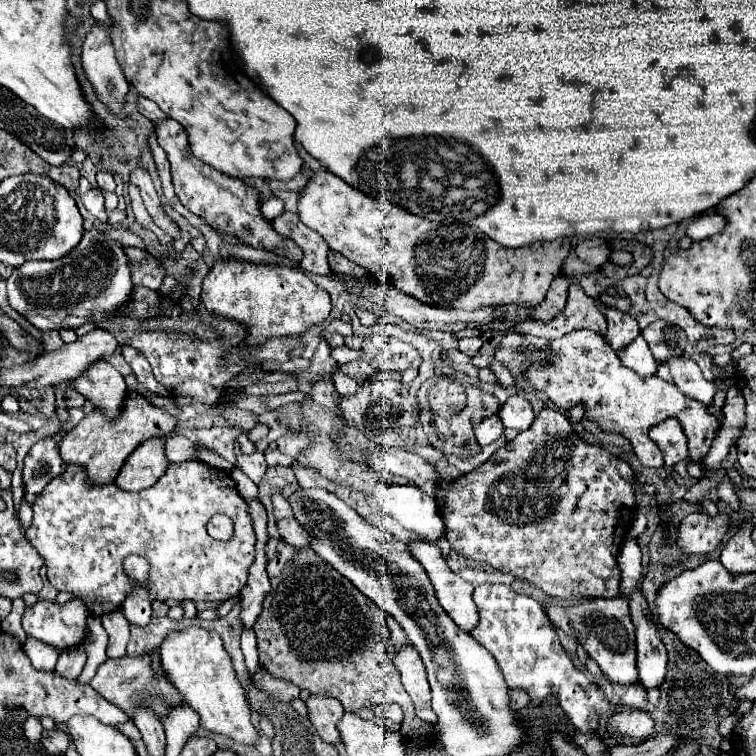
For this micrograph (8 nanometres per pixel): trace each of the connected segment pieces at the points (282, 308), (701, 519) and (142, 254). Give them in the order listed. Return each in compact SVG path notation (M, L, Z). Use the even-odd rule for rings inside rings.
M217 259L213 263L211 271L203 279L201 303L217 315L245 323L249 327L245 345L257 345L273 335L301 335L311 325L327 319L331 311L329 293L299 269L237 259Z
M701 513L687 515L677 531L677 545L685 553L711 553L719 547L723 535L729 529L729 517L707 517Z
M125 247L125 253L131 261L131 277L135 285L143 285L147 289L159 291L163 277L165 277L165 269L161 265L159 259L155 259L153 255L149 255L143 249L135 249L135 247Z

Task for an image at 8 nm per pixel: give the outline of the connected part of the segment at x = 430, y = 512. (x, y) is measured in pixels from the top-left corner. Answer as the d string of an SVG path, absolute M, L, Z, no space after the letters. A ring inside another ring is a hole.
M379 485L375 497L381 507L405 529L411 529L431 543L445 535L445 523L437 511L435 499L415 485Z

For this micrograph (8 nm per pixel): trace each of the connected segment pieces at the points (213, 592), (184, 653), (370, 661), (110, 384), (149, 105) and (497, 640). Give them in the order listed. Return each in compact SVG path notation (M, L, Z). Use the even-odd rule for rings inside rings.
M183 461L183 463L171 463L167 473L149 489L143 489L141 493L127 493L127 491L121 491L115 483L109 483L109 485L97 485L93 487L93 483L89 483L87 475L85 475L85 469L83 467L77 467L77 465L67 465L65 473L59 475L57 479L53 479L45 489L43 493L35 499L33 503L33 521L31 521L31 527L27 529L27 539L31 541L31 545L41 553L41 557L45 559L45 565L47 565L47 575L49 575L49 581L59 589L59 591L71 591L75 593L75 597L79 597L91 615L105 615L105 613L111 613L115 609L121 607L121 603L125 601L125 595L129 591L129 587L133 585L133 581L125 575L123 571L123 559L131 553L137 553L137 555L143 555L149 559L151 563L151 579L149 579L149 595L151 599L159 599L159 601L165 601L165 603L181 603L183 599L193 599L193 601L225 601L225 599L231 599L231 597L237 597L241 587L247 583L247 571L249 571L249 565L253 563L255 559L255 533L253 533L253 523L251 523L251 517L247 513L247 503L245 499L239 495L237 487L235 487L235 481L231 479L231 475L227 471L221 471L221 469L215 469L215 467L209 467L201 461ZM215 513L225 513L233 523L235 523L235 533L231 537L231 541L217 541L213 539L209 533L207 533L207 521L215 515Z
M187 627L183 631L173 631L159 645L159 655L169 681L181 691L185 703L201 715L201 727L211 733L227 735L239 743L257 741L257 731L251 723L251 709L245 701L245 691L239 679L235 677L231 659L223 649L223 641L217 633L207 631L203 627Z
M269 539L267 543L267 575L269 575L269 581L271 581L271 591L267 593L265 601L263 601L263 611L253 627L255 631L255 637L257 637L257 651L259 651L259 663L273 675L273 677L281 677L281 679L287 679L291 683L295 683L299 689L307 689L309 693L323 693L323 695L331 695L335 699L339 699L345 707L345 711L359 711L359 709L365 709L365 707L375 707L379 703L387 703L387 701L395 701L401 705L403 713L405 713L405 719L403 719L403 729L401 733L403 735L413 735L413 729L417 727L423 727L425 733L431 731L431 727L427 723L423 723L415 711L413 711L413 703L407 695L407 691L403 689L403 683L401 683L401 677L399 677L399 671L395 669L393 665L393 657L395 657L395 647L389 639L389 631L387 631L387 625L385 625L385 613L365 595L361 595L357 591L356 587L353 587L353 584L347 580L342 575L337 575L337 571L333 571L333 567L329 567L329 563L325 563L311 547L289 547L289 543L285 543L283 539Z
M105 359L93 363L93 367L73 379L69 387L93 403L95 409L101 409L109 419L117 417L123 409L127 385L123 375Z
M139 97L139 111L145 115L145 117L149 117L151 121L163 121L163 119L167 119L167 115L153 103L153 101L149 101L149 99L145 99L145 97Z
M485 583L481 587L475 587L473 601L479 607L481 621L471 631L471 637L477 639L495 657L511 689L525 689L533 701L557 695L561 707L565 709L573 725L581 731L617 731L637 739L645 739L649 737L649 733L653 733L653 719L643 711L623 709L621 713L611 713L609 717L605 715L611 711L609 701L605 699L603 691L585 677L583 671L575 669L571 657L561 647L559 637L553 631L553 625L545 615L541 603L501 583Z

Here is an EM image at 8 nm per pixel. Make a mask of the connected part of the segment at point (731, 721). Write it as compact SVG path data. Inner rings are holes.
M735 713L735 715L729 715L729 719L723 719L717 727L719 727L719 733L725 737L725 739L729 739L731 737L731 731L733 731L733 727L737 725L737 721L739 721L739 713Z

